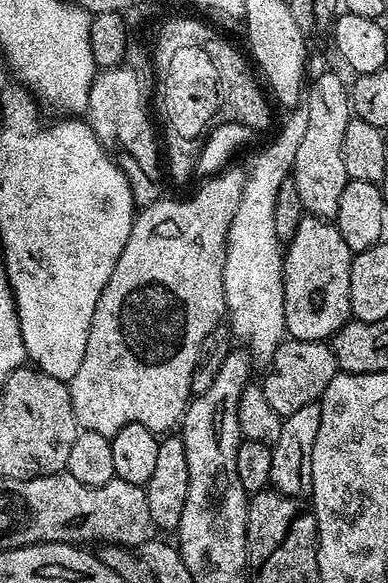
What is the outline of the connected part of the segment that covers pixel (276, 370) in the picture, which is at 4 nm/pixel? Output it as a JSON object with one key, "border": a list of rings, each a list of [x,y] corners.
{"border":[[[287,339],[274,353],[268,362],[266,378],[260,381],[264,397],[269,406],[278,412],[281,418],[292,415],[292,411],[300,411],[300,407],[313,405],[321,398],[322,392],[332,383],[332,379],[340,371],[338,359],[333,348],[326,341],[296,341]]]}

